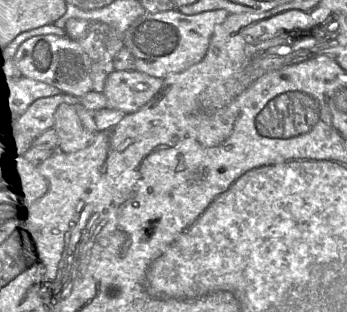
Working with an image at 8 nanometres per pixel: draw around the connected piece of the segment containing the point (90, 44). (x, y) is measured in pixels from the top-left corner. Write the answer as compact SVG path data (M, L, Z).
M71 18L65 25L68 37L80 44L91 60L93 91L102 92L107 77L113 72L113 60L123 48L123 34L106 23Z

